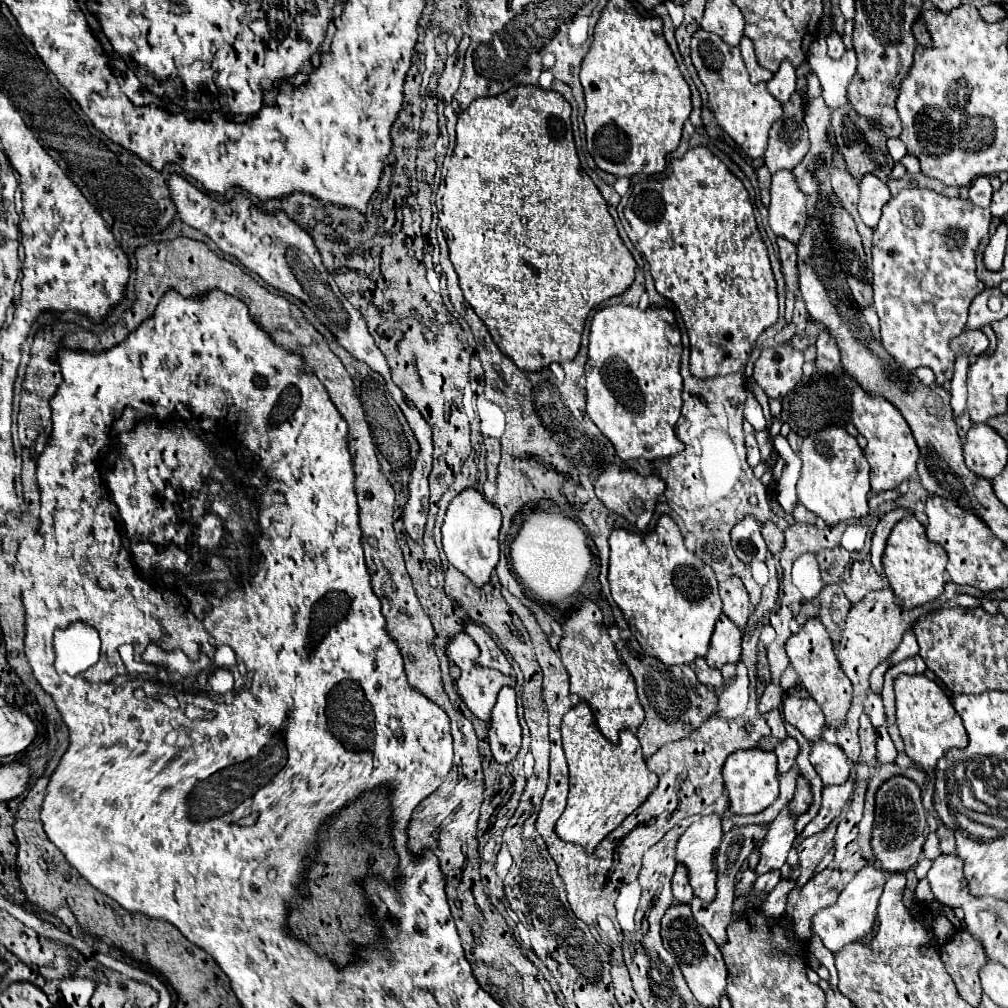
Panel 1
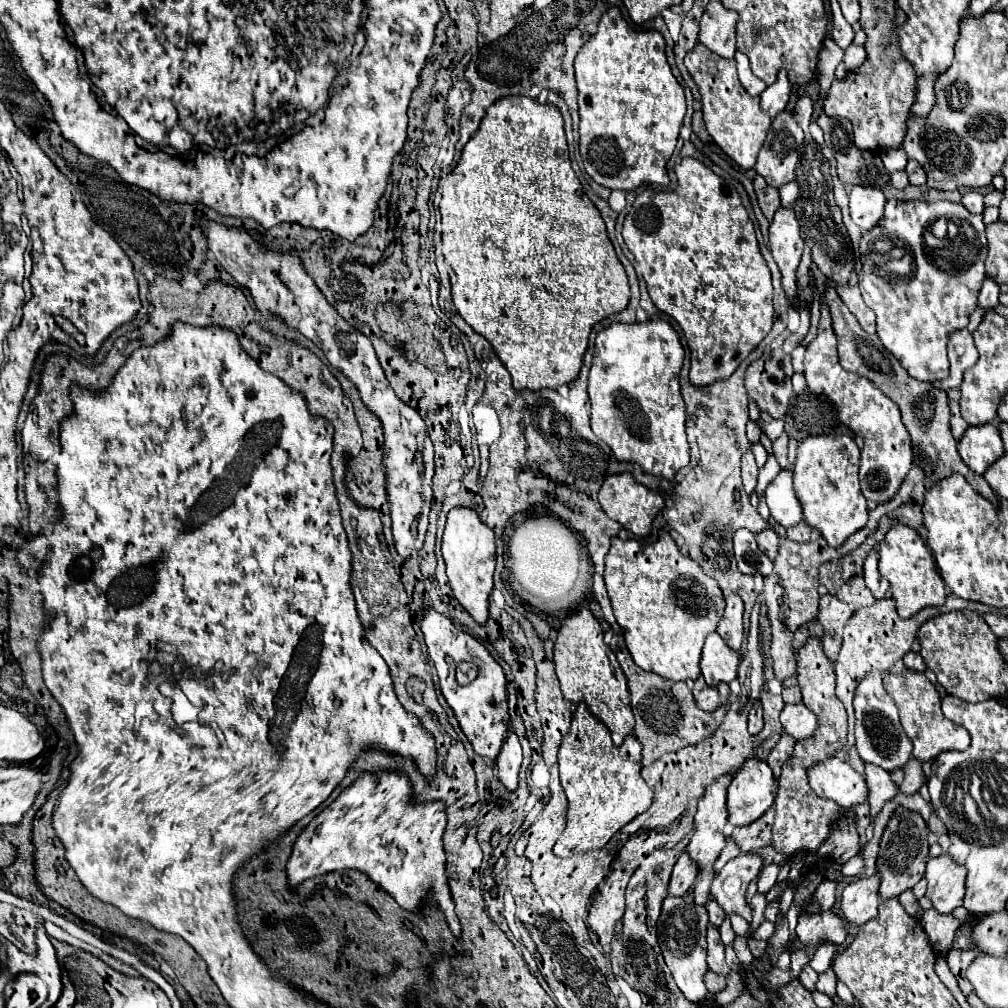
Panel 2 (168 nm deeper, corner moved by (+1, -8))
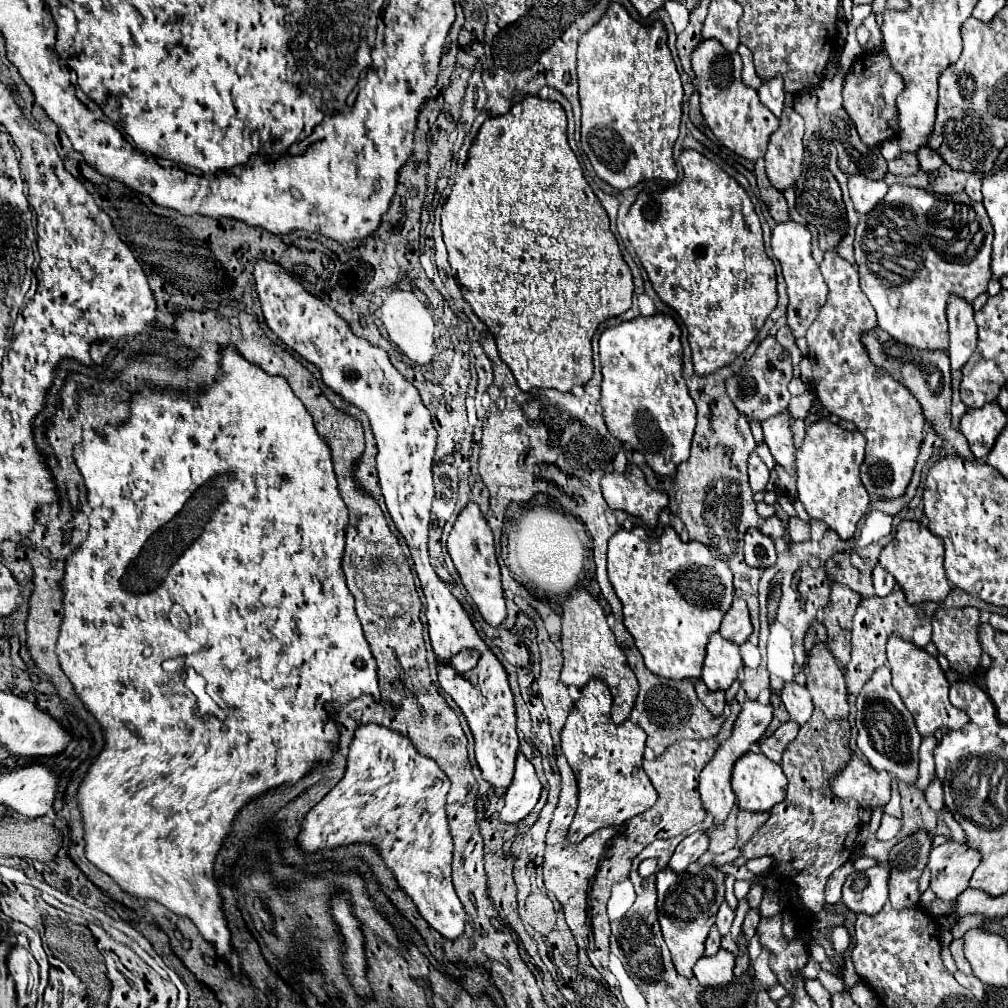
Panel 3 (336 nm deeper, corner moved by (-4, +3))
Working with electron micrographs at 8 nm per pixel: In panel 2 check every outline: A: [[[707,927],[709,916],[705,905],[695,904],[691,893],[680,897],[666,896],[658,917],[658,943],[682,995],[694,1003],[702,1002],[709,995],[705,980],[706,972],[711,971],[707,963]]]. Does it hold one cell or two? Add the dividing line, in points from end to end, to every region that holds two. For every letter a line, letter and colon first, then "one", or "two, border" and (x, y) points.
A: one

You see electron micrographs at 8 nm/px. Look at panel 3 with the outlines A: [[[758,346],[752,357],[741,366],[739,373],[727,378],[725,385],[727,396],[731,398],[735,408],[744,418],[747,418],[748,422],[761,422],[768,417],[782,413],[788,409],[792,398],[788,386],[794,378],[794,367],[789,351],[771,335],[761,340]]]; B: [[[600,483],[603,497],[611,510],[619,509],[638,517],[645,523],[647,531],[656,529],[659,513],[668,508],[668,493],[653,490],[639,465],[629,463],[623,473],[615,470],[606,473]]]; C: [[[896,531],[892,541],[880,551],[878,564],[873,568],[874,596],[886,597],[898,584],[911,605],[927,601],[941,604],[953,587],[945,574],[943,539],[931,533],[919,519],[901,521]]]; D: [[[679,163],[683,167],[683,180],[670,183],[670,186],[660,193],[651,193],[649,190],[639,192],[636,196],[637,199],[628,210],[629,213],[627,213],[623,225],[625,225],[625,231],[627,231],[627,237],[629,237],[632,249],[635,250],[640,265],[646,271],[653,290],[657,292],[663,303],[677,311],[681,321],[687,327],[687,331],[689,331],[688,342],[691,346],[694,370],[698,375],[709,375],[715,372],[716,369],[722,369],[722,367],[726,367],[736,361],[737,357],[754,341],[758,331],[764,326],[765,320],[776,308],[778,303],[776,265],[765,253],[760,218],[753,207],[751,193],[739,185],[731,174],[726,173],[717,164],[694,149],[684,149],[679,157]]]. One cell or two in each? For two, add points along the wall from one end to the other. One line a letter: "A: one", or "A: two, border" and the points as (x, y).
A: one
B: one
C: two, border (877, 564), (880, 564), (895, 579), (896, 583)
D: one

